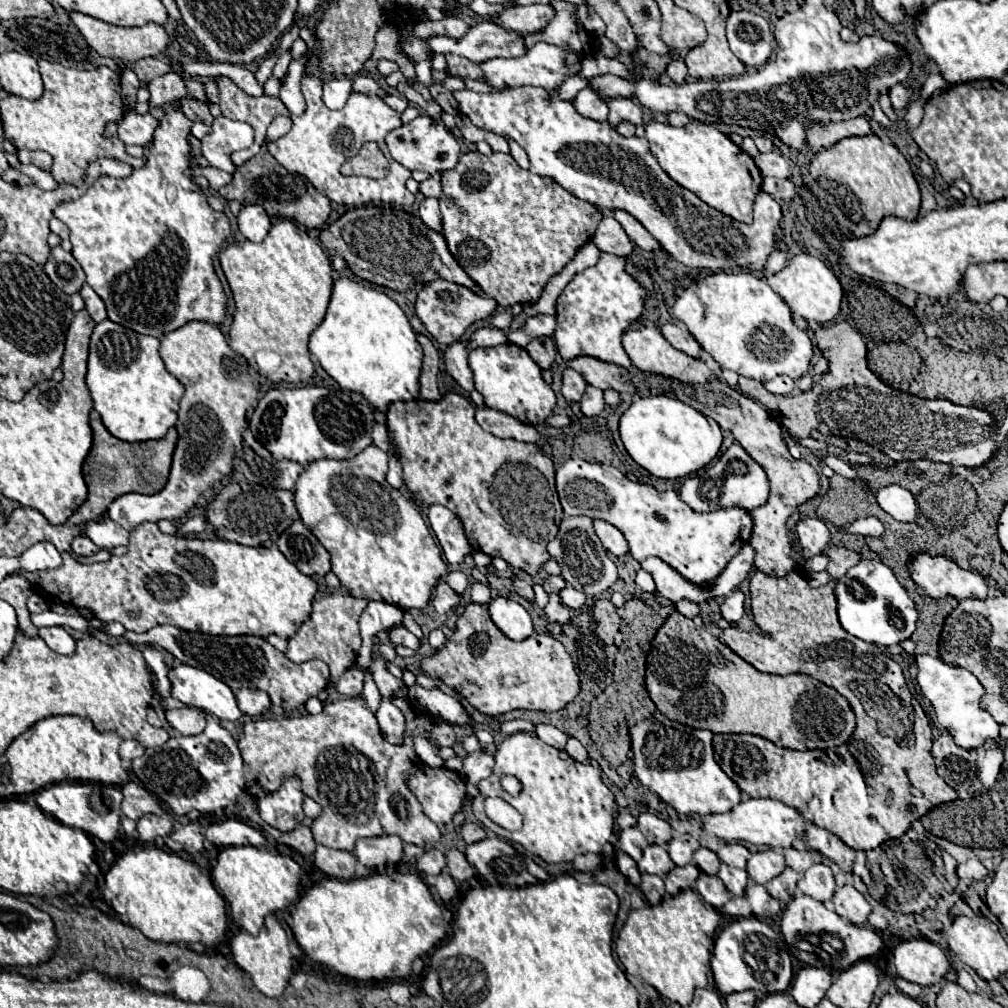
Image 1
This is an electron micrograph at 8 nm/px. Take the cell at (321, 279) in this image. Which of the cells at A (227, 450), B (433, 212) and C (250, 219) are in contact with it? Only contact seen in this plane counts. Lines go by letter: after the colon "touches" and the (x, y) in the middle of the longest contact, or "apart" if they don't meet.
A: touches (238, 353)
B: apart
C: touches (263, 239)

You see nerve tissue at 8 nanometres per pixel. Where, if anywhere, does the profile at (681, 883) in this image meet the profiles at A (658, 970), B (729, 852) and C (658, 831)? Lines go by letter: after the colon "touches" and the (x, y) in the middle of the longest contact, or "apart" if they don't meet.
A: touches (679, 891)
B: apart
C: apart

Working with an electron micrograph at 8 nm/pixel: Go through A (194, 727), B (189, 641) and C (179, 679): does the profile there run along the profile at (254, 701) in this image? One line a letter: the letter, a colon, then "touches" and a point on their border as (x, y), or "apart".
A: apart
B: touches (257, 689)
C: touches (238, 704)

